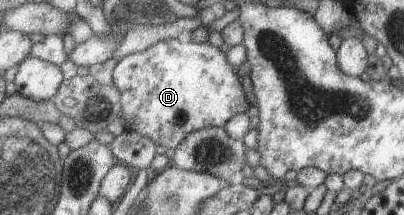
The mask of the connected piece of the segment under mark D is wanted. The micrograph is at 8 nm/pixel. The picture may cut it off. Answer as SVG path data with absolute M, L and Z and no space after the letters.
M173 38L123 56L115 66L114 80L122 95L125 129L150 137L157 145L175 149L188 133L201 128L222 128L233 115L243 113L250 105L246 103L239 77L225 59L225 54L223 49L208 42L181 43Z

